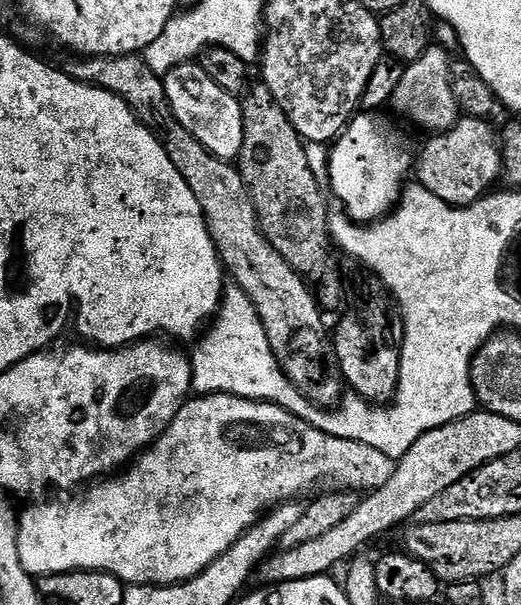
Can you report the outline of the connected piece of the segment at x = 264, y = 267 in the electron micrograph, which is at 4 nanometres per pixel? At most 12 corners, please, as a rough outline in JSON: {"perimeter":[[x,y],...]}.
{"perimeter":[[138,54],[78,56],[123,98],[206,214],[283,372],[315,405],[346,392],[317,297],[262,235],[237,165],[176,120]]}

